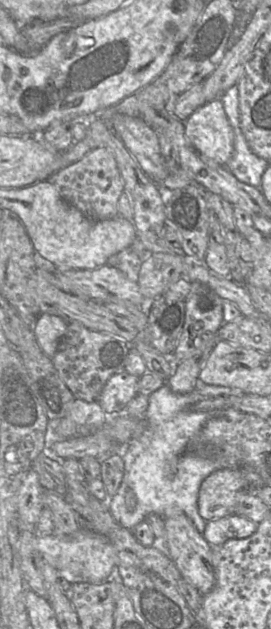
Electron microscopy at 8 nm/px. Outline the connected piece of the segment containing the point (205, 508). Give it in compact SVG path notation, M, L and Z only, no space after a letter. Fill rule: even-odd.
M240 469L216 470L200 486L198 513L206 521L232 515L245 493L247 482Z

